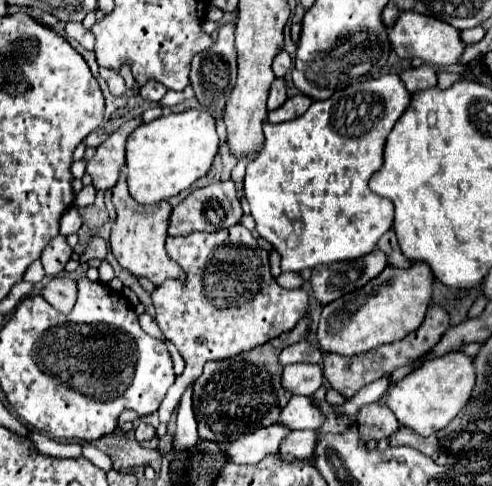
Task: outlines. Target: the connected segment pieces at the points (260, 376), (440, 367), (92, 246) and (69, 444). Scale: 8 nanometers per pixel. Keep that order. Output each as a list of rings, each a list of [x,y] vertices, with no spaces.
[[[301,319],[291,331],[225,361],[207,363],[203,375],[193,383],[193,409],[199,425],[199,437],[209,441],[235,441],[235,437],[247,435],[253,429],[271,425],[277,421],[281,409],[291,399],[291,393],[281,385],[279,353],[297,341],[307,339],[311,319]]]
[[[455,351],[437,357],[435,361],[427,361],[421,369],[409,373],[401,383],[391,387],[387,395],[387,407],[395,413],[401,425],[411,427],[419,435],[427,437],[441,431],[457,417],[457,413],[469,403],[473,387],[475,387],[473,357]]]
[[[94,237],[89,243],[87,251],[81,254],[79,261],[83,263],[84,261],[88,261],[89,259],[93,258],[104,260],[107,255],[107,249],[107,244],[104,239]]]
[[[35,431],[29,435],[39,453],[51,455],[51,457],[81,457],[81,443],[77,441],[55,441],[47,435]]]

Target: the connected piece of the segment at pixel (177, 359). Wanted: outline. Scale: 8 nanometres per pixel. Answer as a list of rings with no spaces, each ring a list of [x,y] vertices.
[[[165,341],[165,344],[167,345],[167,349],[169,349],[173,361],[175,375],[180,376],[185,369],[185,362],[176,347],[170,341]]]

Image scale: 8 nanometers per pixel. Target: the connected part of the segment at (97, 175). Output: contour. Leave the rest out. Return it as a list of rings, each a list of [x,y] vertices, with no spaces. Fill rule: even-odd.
[[[139,117],[123,123],[105,143],[97,147],[95,157],[87,163],[87,173],[91,175],[97,191],[111,189],[115,185],[119,171],[125,163],[125,141],[137,125],[141,125]]]

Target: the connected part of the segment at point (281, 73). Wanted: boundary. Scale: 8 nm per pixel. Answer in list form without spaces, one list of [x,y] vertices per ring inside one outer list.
[[[281,51],[273,61],[273,71],[277,77],[285,77],[289,69],[291,69],[291,57],[287,55],[287,51]]]

